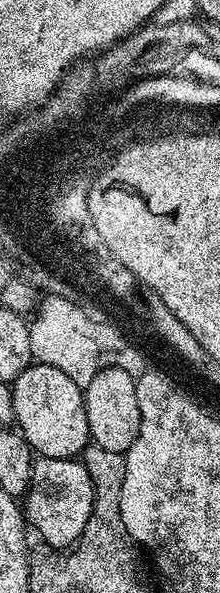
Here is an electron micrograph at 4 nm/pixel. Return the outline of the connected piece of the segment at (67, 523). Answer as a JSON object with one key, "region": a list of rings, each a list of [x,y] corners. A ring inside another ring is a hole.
{"region":[[[39,457],[31,472],[31,482],[21,504],[27,518],[28,526],[35,529],[55,548],[55,551],[67,551],[78,542],[85,531],[85,523],[89,523],[89,511],[93,511],[93,479],[89,479],[89,471],[82,460],[70,457]]]}

